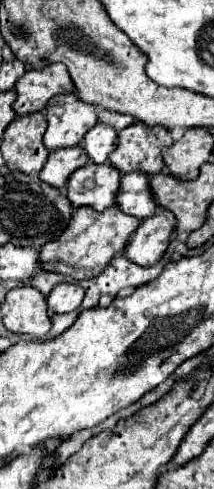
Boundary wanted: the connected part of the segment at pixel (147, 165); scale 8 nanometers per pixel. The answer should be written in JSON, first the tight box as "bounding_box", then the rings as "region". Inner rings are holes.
{"bounding_box":[108,121,174,175],"region":[[[138,121],[118,133],[118,145],[110,153],[108,161],[120,173],[140,171],[144,175],[156,175],[164,167],[162,149],[172,143],[174,141],[166,127],[152,127]]]}

